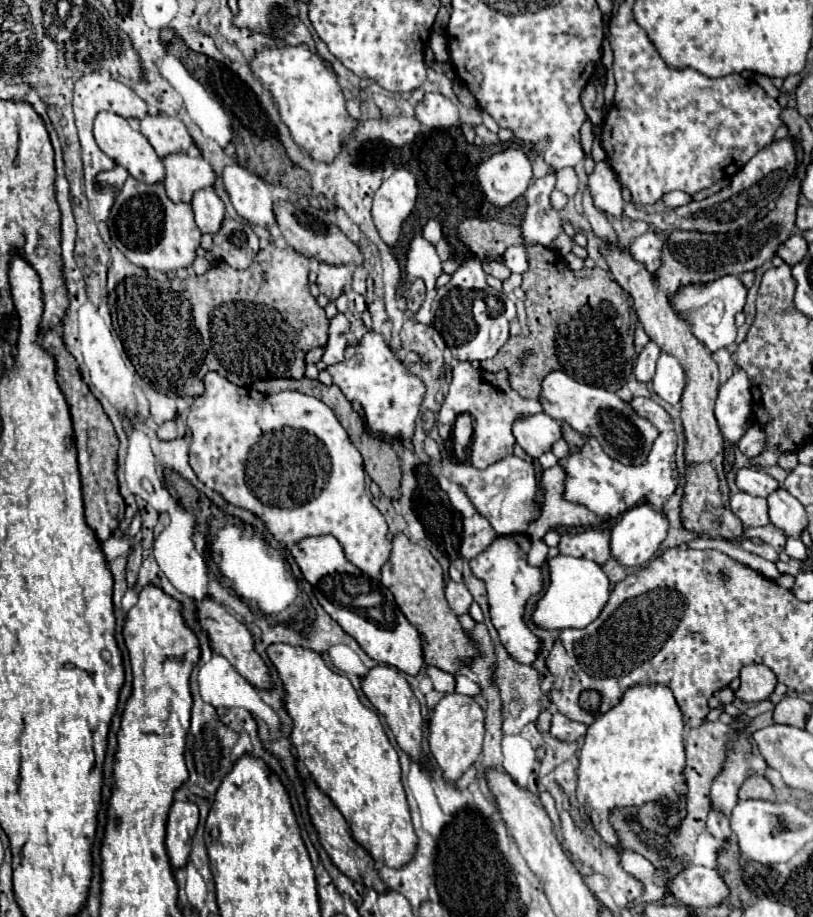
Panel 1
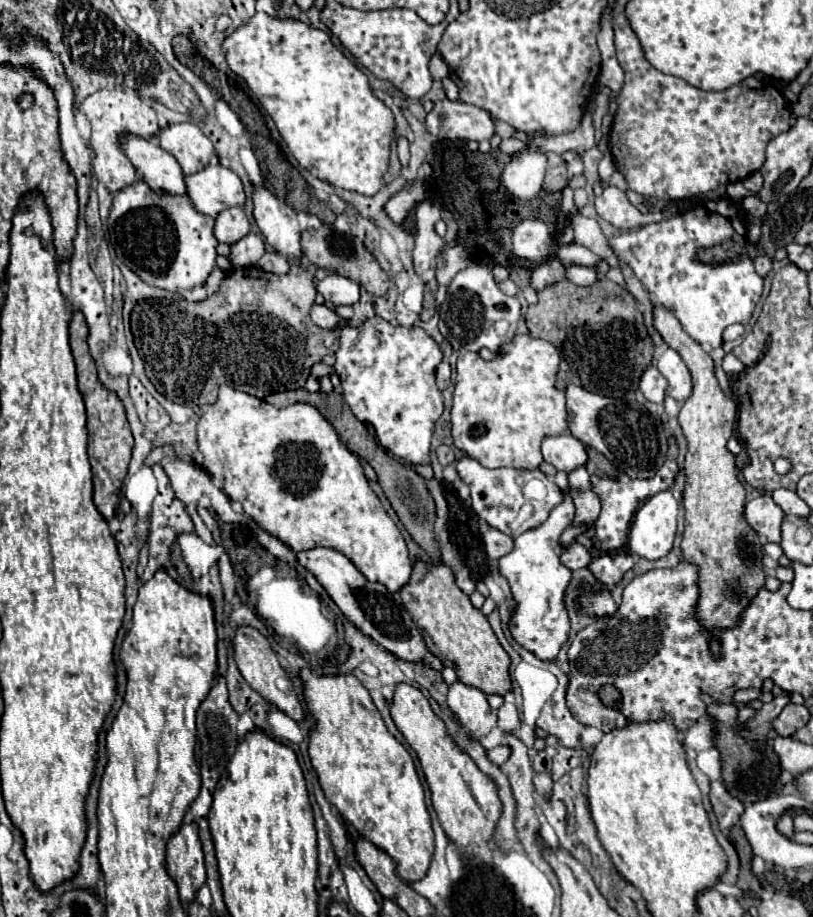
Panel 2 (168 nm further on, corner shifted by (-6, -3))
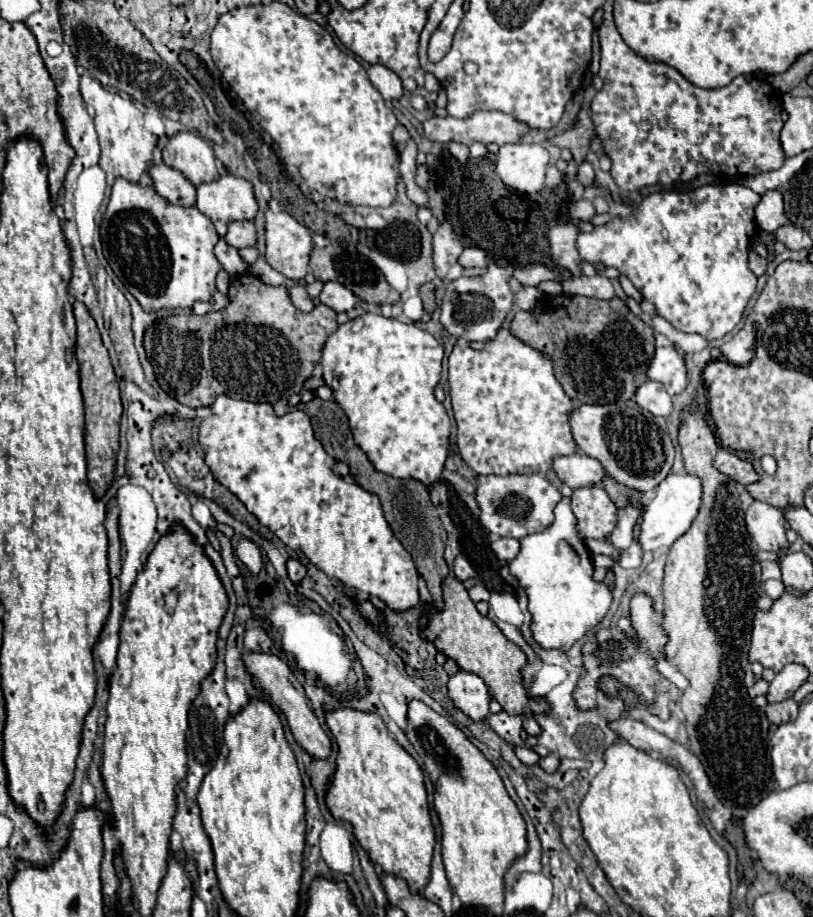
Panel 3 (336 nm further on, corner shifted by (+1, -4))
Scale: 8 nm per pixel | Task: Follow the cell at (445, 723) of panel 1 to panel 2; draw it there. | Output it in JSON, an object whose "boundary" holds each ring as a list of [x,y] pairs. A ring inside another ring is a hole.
{"boundary":[[[461,681],[453,683],[449,687],[447,705],[459,727],[477,743],[481,743],[481,737],[489,735],[489,731],[497,727],[497,711],[487,703],[485,693],[475,687],[467,687]]]}

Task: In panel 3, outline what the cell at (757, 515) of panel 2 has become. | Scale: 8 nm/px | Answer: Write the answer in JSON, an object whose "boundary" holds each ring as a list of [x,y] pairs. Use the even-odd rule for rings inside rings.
{"boundary":[[[754,500],[752,506],[746,510],[746,528],[762,550],[780,552],[790,548],[786,540],[784,512],[780,508]]]}

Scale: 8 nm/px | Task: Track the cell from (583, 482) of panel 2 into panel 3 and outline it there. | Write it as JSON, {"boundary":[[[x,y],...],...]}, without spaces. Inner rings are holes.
{"boundary":[[[596,486],[596,488],[580,488],[574,490],[572,494],[572,510],[578,518],[578,532],[582,538],[594,538],[594,540],[608,540],[608,536],[614,532],[616,524],[618,524],[618,514],[616,514],[616,506],[610,500],[610,496],[606,494],[604,488]]]}

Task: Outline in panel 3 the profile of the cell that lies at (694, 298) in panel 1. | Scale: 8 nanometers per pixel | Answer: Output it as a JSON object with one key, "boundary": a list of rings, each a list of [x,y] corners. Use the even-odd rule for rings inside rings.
{"boundary":[[[706,184],[706,186],[694,188],[694,190],[662,190],[662,192],[654,192],[654,194],[646,196],[630,216],[616,216],[610,222],[606,222],[604,226],[596,226],[594,232],[580,234],[576,246],[578,246],[578,252],[580,252],[582,260],[586,260],[590,264],[602,262],[604,266],[612,266],[620,274],[628,276],[628,280],[644,296],[644,300],[648,300],[648,302],[652,302],[656,306],[656,314],[666,318],[676,330],[694,332],[694,334],[704,336],[706,340],[716,340],[716,338],[724,338],[740,322],[746,304],[748,304],[750,296],[756,290],[756,276],[748,268],[748,246],[750,246],[752,238],[758,234],[758,224],[756,224],[756,218],[754,218],[754,208],[756,208],[758,202],[760,202],[760,194],[752,192],[744,184],[724,184],[724,186],[722,184]],[[662,228],[668,230],[668,240],[662,238]]]}

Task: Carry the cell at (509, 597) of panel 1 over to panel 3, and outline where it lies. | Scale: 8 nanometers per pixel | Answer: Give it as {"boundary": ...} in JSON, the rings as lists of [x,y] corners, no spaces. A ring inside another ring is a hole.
{"boundary":[[[562,498],[562,502],[556,506],[556,520],[552,528],[546,528],[540,534],[530,534],[520,540],[522,548],[520,554],[510,562],[510,572],[518,578],[520,586],[528,594],[528,610],[532,612],[532,634],[534,640],[542,648],[562,648],[564,652],[570,650],[588,630],[596,628],[602,618],[606,616],[610,604],[612,604],[612,592],[606,588],[604,582],[596,582],[592,578],[594,566],[592,566],[592,556],[580,538],[576,530],[576,516],[570,508],[570,498]]]}

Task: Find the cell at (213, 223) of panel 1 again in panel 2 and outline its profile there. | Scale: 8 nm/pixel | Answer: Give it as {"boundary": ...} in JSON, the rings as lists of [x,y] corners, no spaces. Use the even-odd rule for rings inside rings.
{"boundary":[[[241,207],[223,209],[215,219],[215,239],[221,243],[235,243],[249,233],[249,223]]]}

